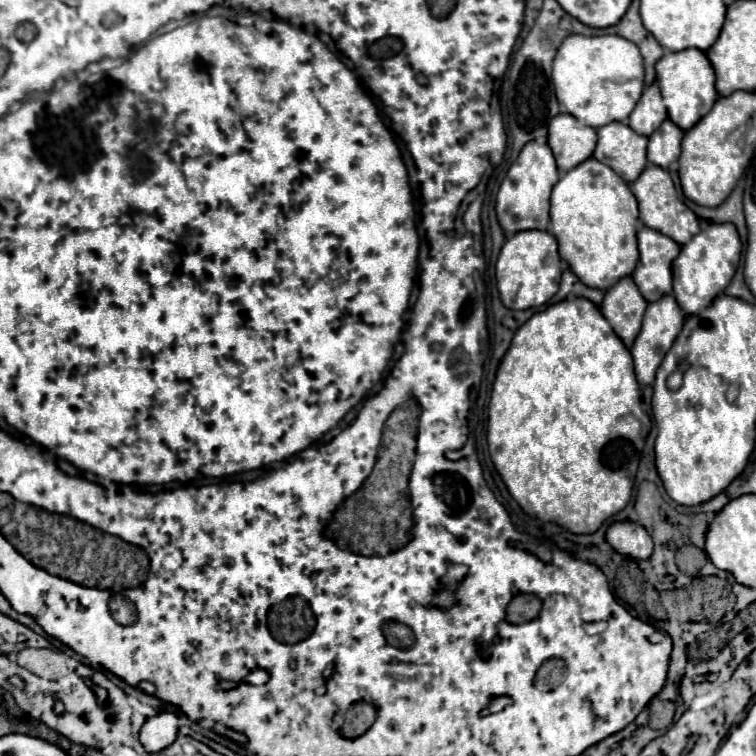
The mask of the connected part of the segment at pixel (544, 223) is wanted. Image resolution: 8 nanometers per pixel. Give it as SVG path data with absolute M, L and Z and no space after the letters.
M531 140L523 146L517 160L509 168L505 180L499 186L497 194L497 218L501 228L505 230L505 236L513 236L513 232L521 230L547 230L549 226L549 196L553 184L559 180L559 170L555 160L551 162L551 148L547 144L539 144Z

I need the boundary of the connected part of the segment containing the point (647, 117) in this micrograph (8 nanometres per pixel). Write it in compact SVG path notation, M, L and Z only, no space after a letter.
M653 82L643 90L643 96L633 110L633 130L637 134L649 136L653 130L661 126L665 118L667 118L667 108L661 100L659 86Z

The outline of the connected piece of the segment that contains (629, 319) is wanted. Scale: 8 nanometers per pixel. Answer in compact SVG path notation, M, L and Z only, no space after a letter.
M625 276L615 286L605 292L601 312L609 320L611 328L623 340L627 348L631 348L643 320L643 312L647 308L645 298L635 286L633 278Z

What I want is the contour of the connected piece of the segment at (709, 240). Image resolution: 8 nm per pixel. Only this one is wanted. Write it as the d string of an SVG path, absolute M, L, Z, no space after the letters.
M713 222L699 234L695 234L689 244L681 246L681 254L673 262L673 296L677 296L677 302L681 304L683 312L687 314L701 312L705 306L709 306L709 300L713 300L727 288L739 266L741 250L743 250L741 238L737 234L735 224L731 222L723 224Z

